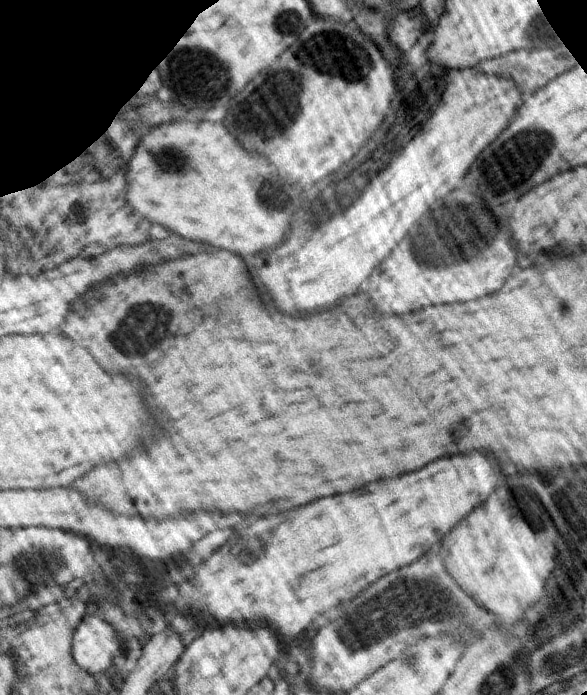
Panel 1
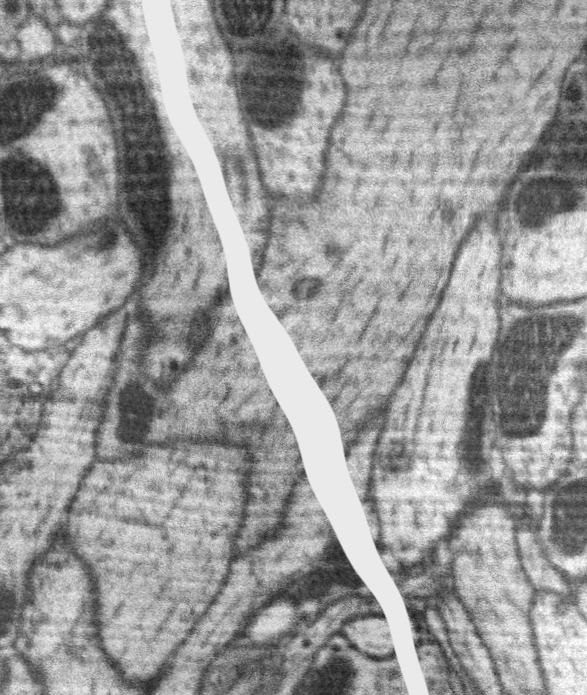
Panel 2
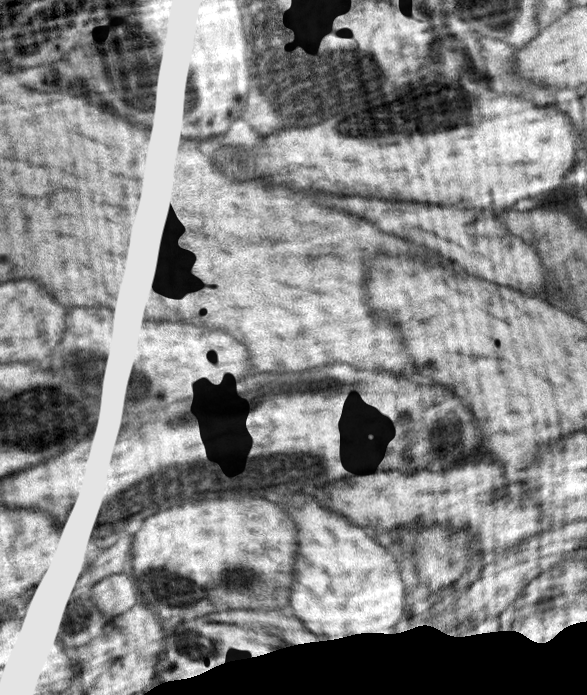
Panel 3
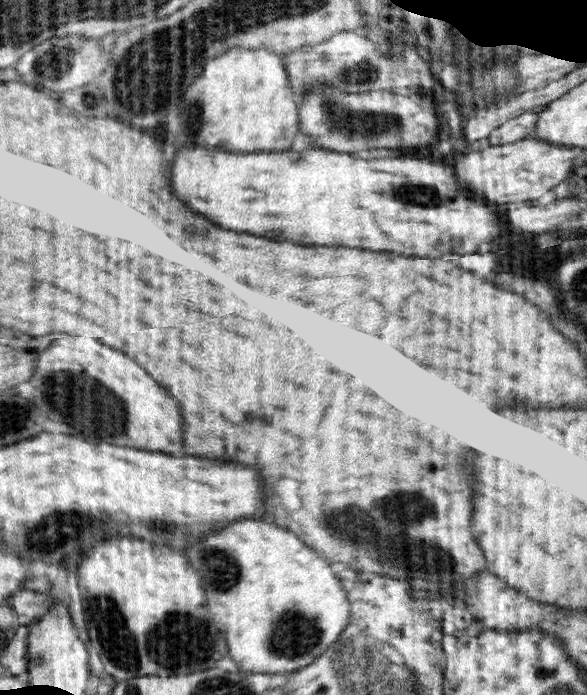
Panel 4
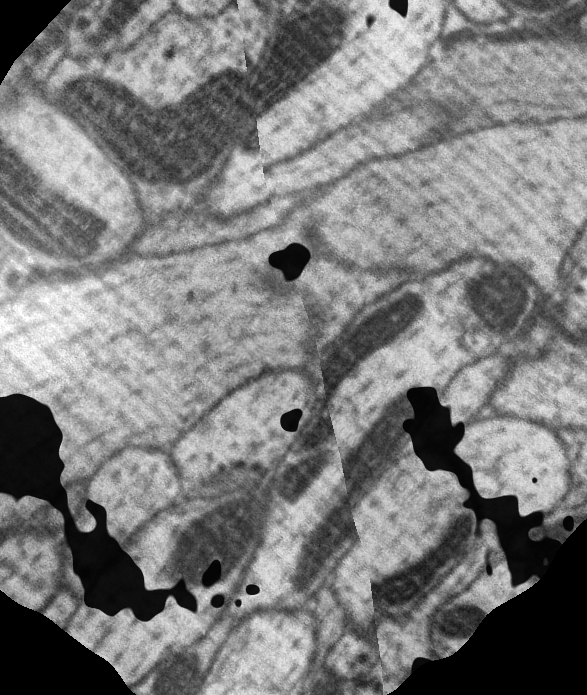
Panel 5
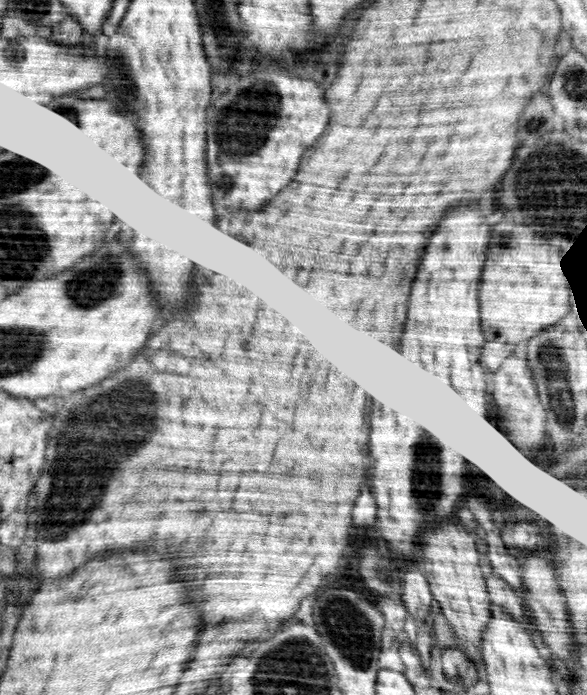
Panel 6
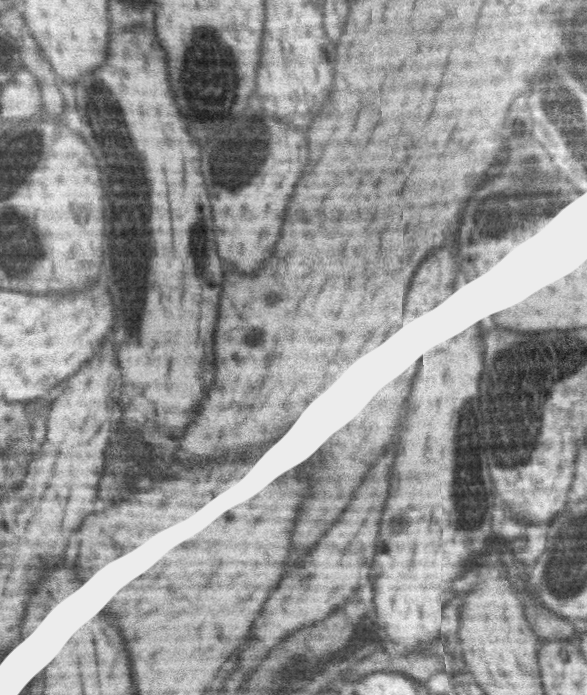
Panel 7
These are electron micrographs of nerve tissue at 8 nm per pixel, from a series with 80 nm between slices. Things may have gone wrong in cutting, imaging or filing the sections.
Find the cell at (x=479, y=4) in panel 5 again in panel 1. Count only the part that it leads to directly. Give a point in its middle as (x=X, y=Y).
(x=95, y=644)

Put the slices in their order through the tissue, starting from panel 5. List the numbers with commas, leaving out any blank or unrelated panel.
5, 3, 7, 2, 1, 4, 6

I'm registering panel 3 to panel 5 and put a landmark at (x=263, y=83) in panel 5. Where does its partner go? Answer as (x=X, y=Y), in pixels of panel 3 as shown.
(x=381, y=116)

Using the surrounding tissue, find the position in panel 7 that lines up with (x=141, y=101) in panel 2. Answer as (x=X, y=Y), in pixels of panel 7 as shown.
(x=132, y=154)

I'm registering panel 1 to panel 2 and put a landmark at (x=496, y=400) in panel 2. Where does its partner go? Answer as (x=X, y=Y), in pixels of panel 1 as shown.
(x=356, y=598)

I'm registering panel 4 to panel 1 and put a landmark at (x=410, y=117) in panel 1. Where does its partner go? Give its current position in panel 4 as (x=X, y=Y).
(x=79, y=528)

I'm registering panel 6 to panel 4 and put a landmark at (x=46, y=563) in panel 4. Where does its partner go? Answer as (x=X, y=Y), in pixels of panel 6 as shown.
(x=100, y=68)

